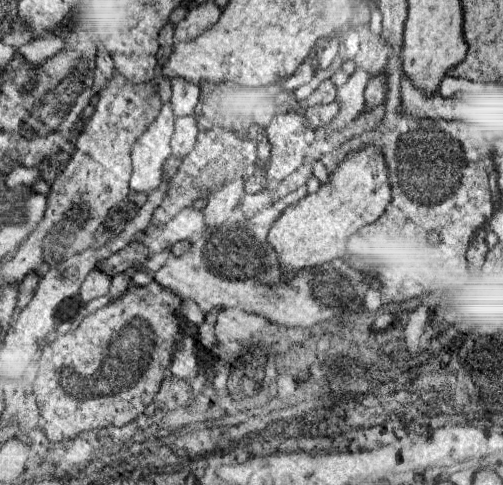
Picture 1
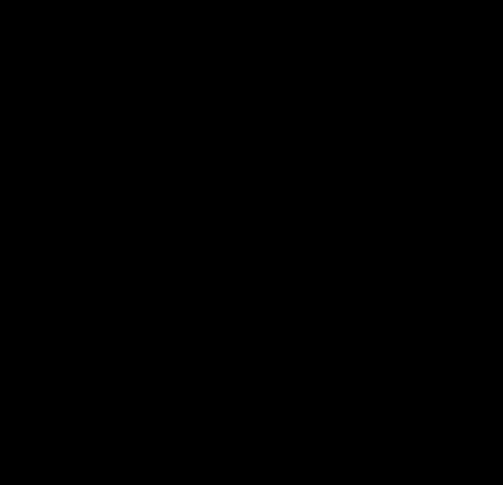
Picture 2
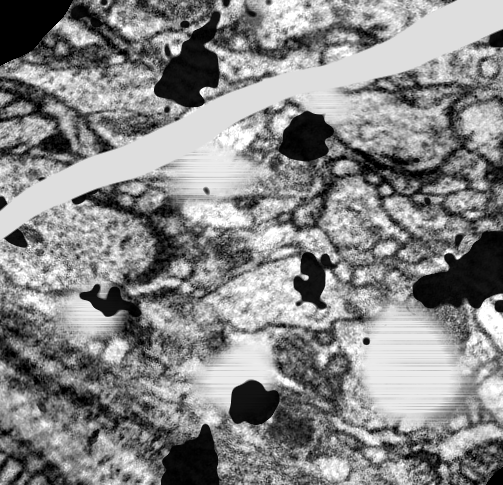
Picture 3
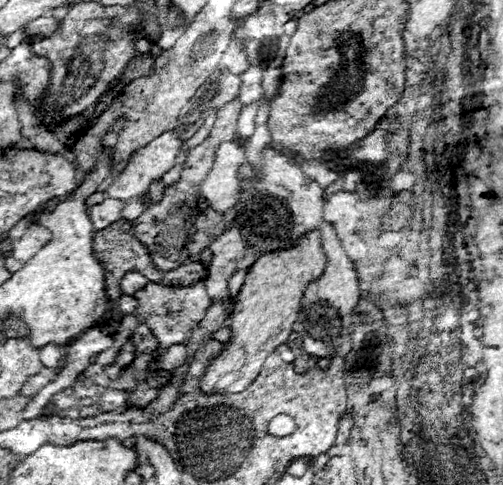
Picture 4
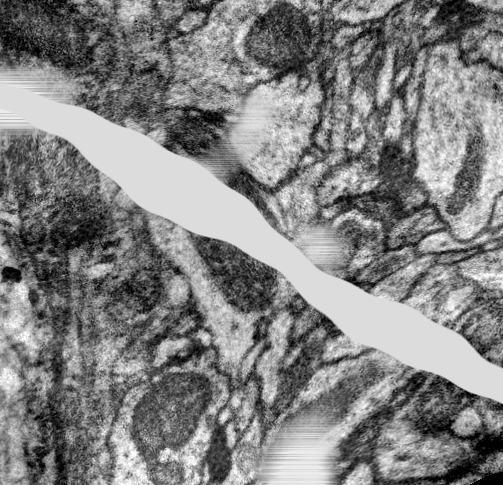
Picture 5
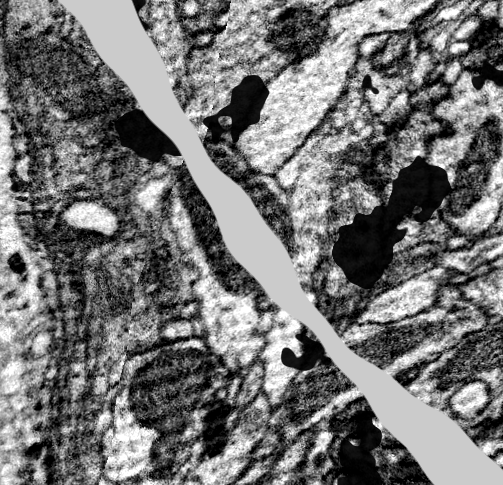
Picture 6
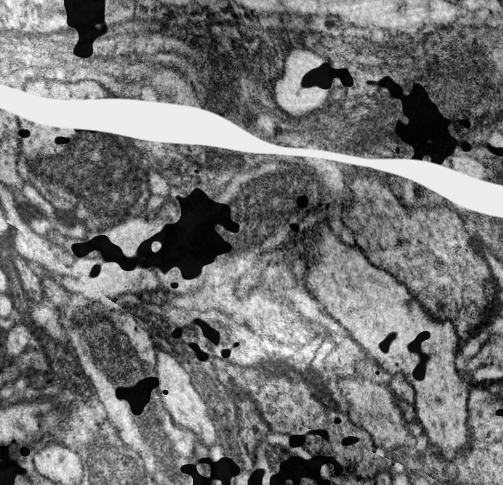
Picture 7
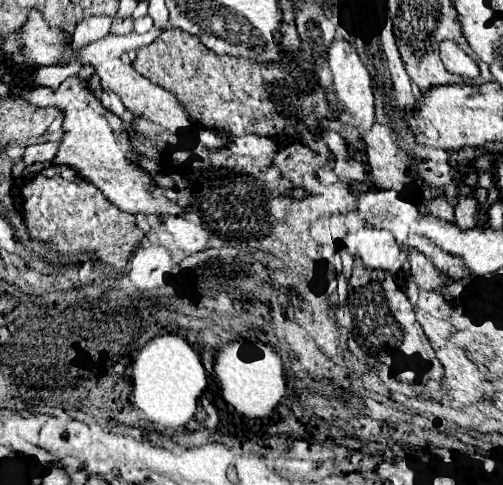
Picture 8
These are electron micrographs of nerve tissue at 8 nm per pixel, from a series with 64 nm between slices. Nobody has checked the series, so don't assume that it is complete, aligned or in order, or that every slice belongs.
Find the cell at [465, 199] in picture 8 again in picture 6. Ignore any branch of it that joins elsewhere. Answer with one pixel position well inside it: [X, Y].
[262, 467]

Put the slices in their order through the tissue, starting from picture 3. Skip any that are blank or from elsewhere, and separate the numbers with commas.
3, 4, 1, 5, 6, 7, 8

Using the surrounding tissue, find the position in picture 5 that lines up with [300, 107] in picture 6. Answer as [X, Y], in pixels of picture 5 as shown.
[290, 120]

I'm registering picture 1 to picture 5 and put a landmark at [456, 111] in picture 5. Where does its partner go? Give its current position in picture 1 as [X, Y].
[293, 16]

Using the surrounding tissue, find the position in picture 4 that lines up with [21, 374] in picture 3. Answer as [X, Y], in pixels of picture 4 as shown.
[483, 98]

